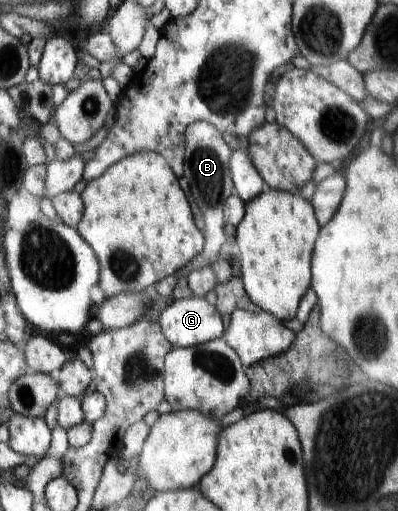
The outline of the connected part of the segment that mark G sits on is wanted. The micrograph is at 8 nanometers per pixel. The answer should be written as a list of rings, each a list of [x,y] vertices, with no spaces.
[[[188,297],[181,300],[173,300],[166,307],[158,322],[165,338],[176,347],[192,347],[201,345],[215,339],[223,338],[225,332],[224,321],[220,315],[220,311],[215,305],[207,303],[205,298]]]

